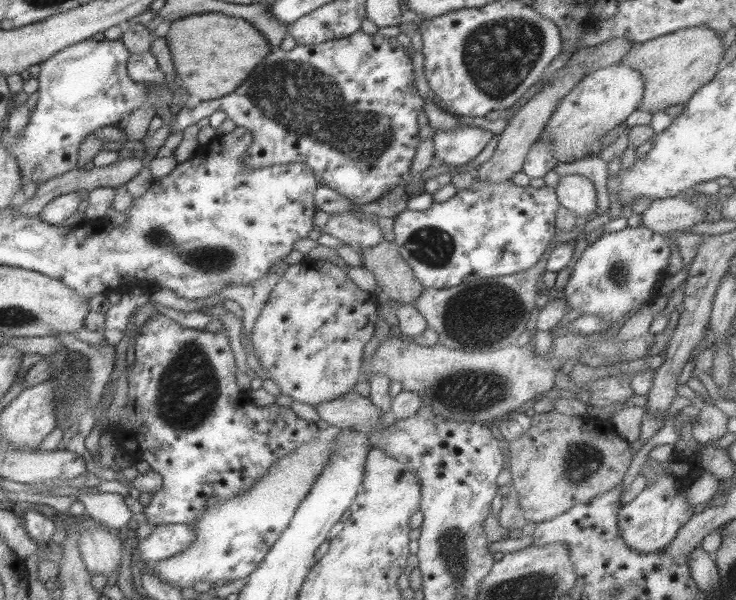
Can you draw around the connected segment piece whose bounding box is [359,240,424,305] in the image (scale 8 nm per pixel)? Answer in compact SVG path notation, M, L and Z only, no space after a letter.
M383 240L359 251L362 267L373 274L378 291L387 293L399 305L413 305L413 301L423 293L424 289L415 280L411 267L401 258L393 241Z

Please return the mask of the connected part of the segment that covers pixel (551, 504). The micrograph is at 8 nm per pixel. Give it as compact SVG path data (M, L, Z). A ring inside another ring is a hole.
M555 409L535 413L530 417L529 429L521 434L521 437L510 441L508 446L510 482L515 488L520 510L528 523L537 524L552 520L559 514L564 514L571 506L579 502L588 502L621 483L633 452L630 443L623 440L614 430L611 422L601 418L567 416Z

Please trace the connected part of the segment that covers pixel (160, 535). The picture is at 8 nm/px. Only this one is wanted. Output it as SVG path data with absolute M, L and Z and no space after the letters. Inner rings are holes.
M157 525L147 538L135 540L133 548L139 551L141 561L157 563L184 552L195 536L189 525Z

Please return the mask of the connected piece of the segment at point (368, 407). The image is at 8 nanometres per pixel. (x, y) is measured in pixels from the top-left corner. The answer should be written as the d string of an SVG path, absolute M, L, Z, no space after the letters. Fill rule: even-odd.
M354 390L346 392L339 398L319 402L313 408L321 420L343 430L351 428L354 431L367 432L373 430L381 418L377 407L371 403L369 397L363 397Z

